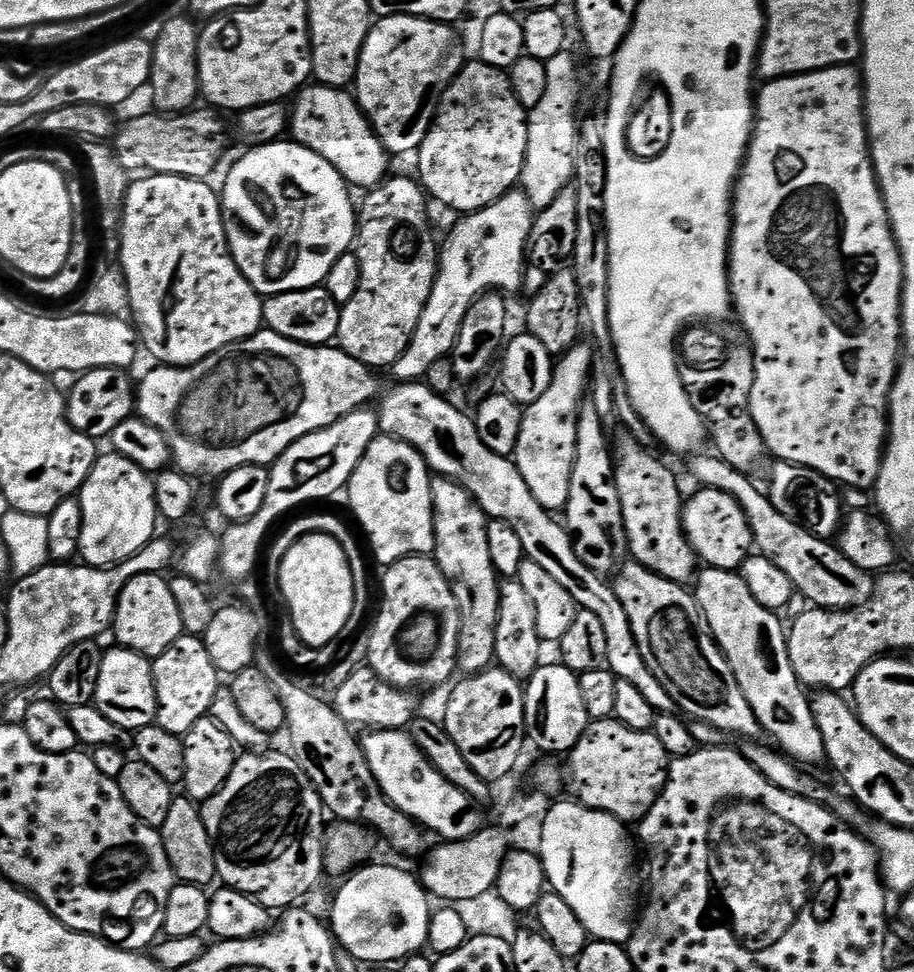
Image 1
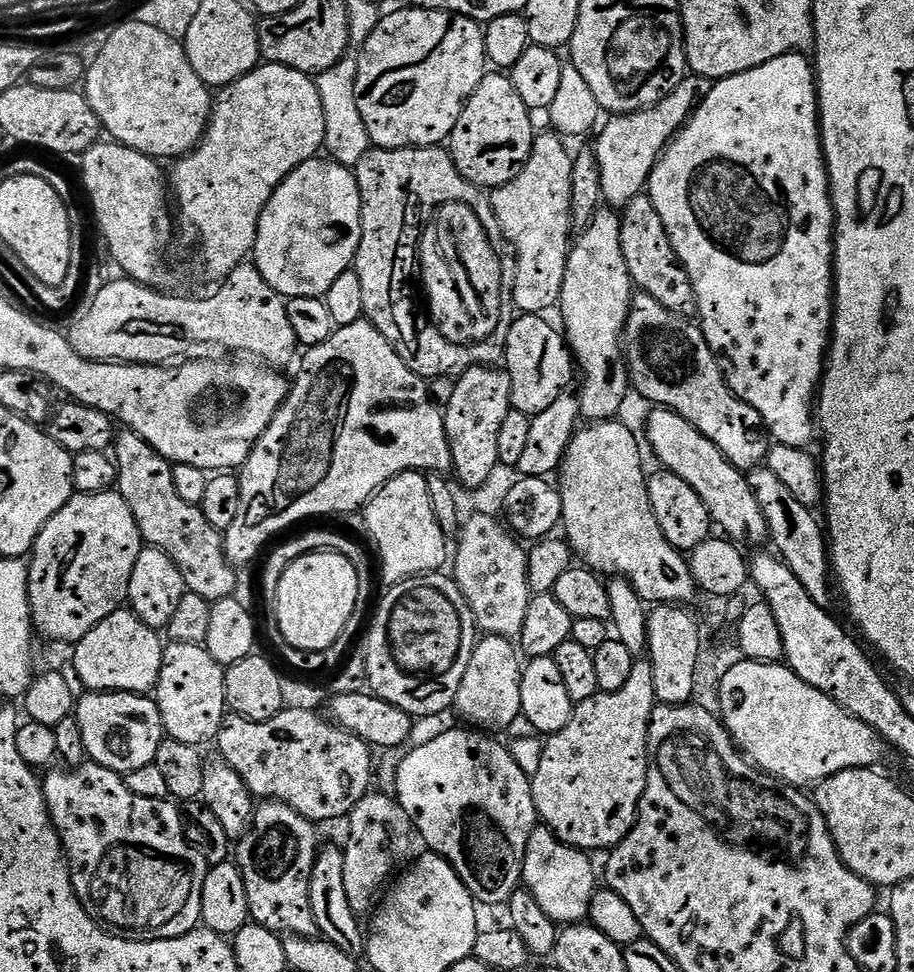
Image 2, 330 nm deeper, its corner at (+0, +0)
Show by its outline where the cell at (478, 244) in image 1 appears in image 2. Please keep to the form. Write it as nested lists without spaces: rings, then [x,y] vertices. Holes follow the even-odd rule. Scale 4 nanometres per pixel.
[[[547,131],[533,139],[532,153],[518,178],[495,189],[490,196],[494,220],[516,247],[516,289],[512,296],[524,314],[544,314],[547,308],[555,309],[559,305],[570,237],[574,232],[570,188],[573,153],[568,152],[564,145],[567,143],[555,131]]]

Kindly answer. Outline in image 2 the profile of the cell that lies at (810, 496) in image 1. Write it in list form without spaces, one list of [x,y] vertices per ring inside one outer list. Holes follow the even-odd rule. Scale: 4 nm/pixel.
[[[645,294],[633,299],[632,313],[628,315],[628,325],[624,327],[622,337],[631,387],[635,391],[637,388],[652,406],[668,408],[686,418],[686,422],[690,422],[706,438],[710,438],[710,442],[714,442],[714,446],[718,446],[718,450],[722,450],[722,454],[736,468],[759,468],[767,461],[770,447],[768,427],[764,424],[762,414],[758,414],[754,406],[742,402],[731,392],[724,380],[724,369],[706,342],[704,331],[695,319],[687,320],[686,317],[684,312],[670,310],[662,306],[662,302]]]

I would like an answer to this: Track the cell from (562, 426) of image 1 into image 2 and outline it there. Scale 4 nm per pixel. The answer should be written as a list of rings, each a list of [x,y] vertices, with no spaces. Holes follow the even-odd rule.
[[[601,207],[594,214],[590,226],[575,237],[568,250],[566,278],[562,282],[558,305],[558,313],[564,319],[568,347],[572,349],[579,375],[580,372],[584,375],[578,395],[581,417],[588,422],[613,419],[630,393],[622,337],[624,327],[628,325],[628,315],[632,313],[634,285],[622,254],[620,217],[619,211]]]

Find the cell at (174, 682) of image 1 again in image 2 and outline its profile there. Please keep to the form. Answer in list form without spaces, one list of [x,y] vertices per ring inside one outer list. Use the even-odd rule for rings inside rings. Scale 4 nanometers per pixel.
[[[165,643],[162,670],[154,689],[154,699],[162,714],[164,731],[178,742],[197,746],[215,741],[226,715],[224,670],[203,644]]]

